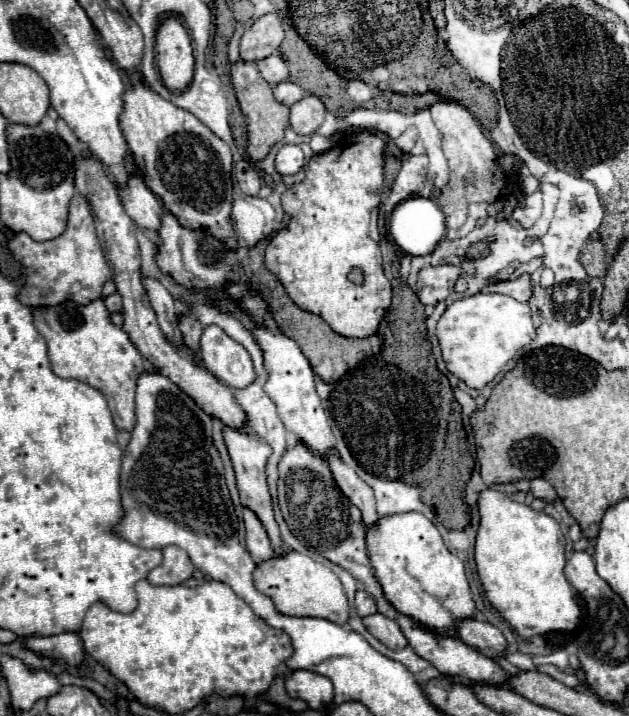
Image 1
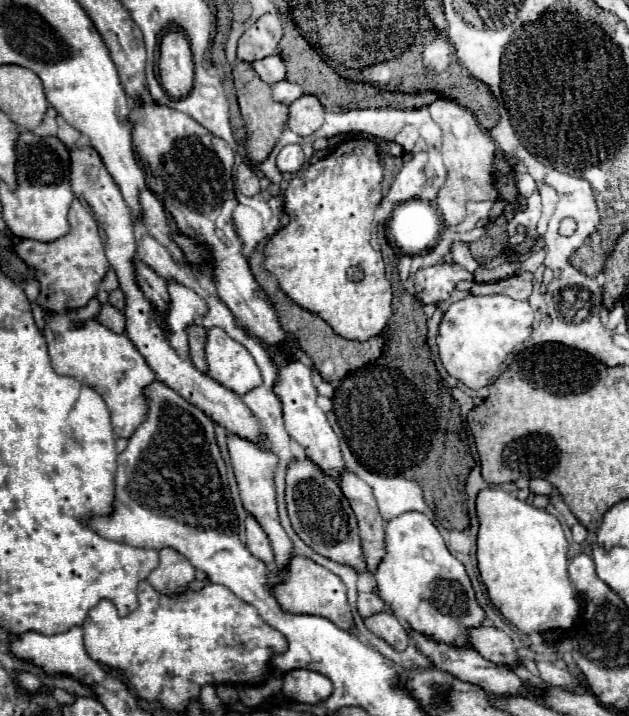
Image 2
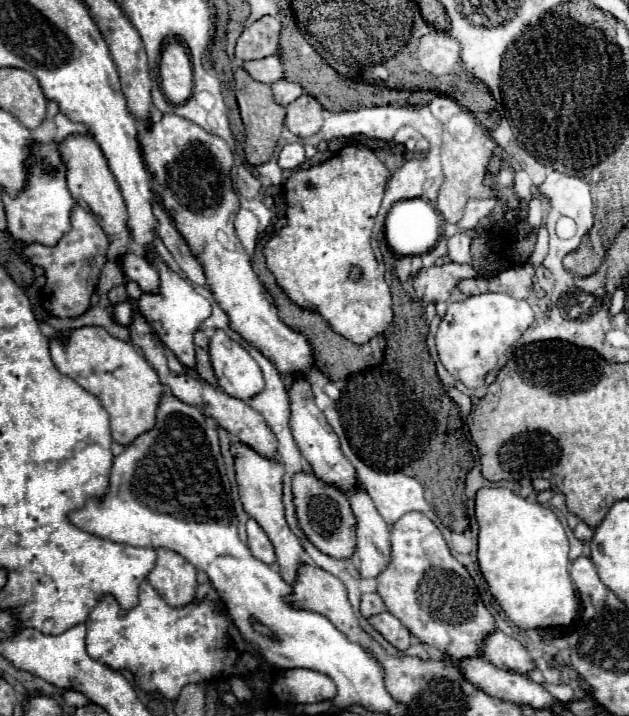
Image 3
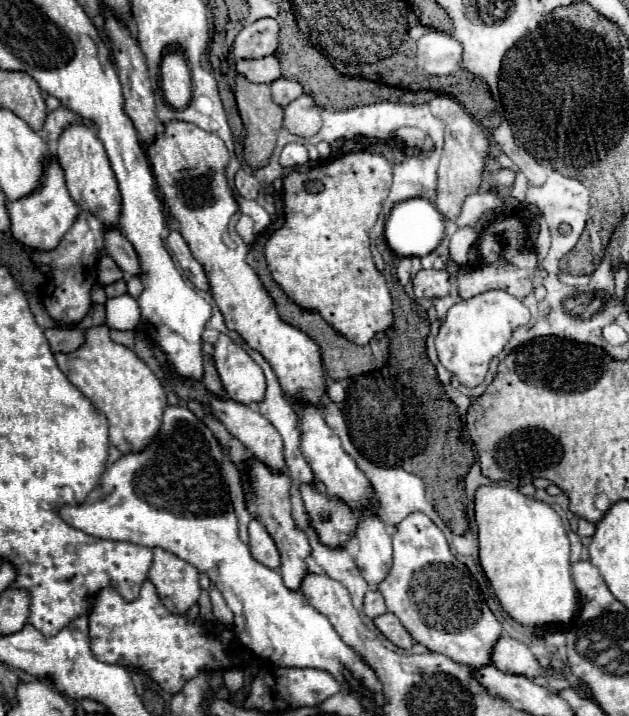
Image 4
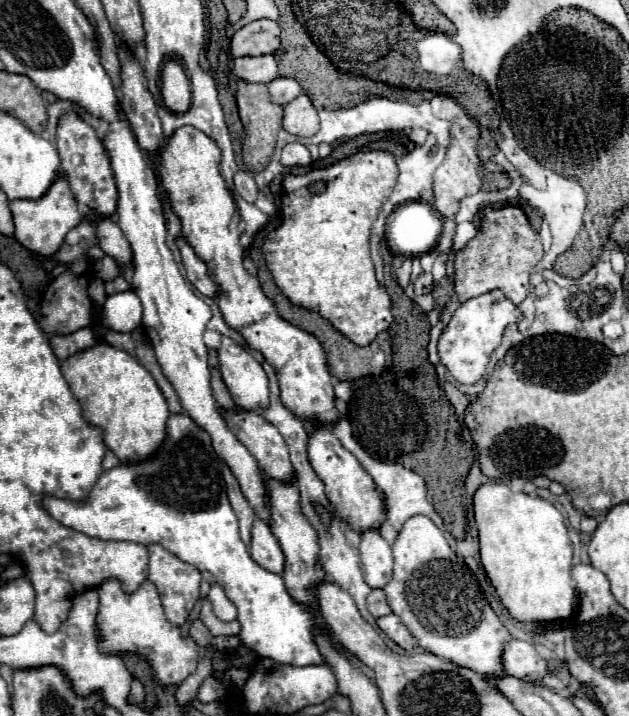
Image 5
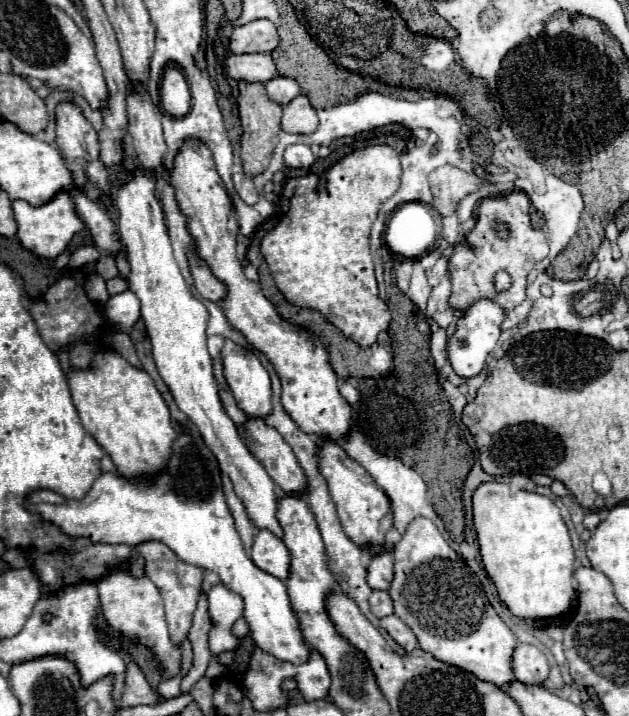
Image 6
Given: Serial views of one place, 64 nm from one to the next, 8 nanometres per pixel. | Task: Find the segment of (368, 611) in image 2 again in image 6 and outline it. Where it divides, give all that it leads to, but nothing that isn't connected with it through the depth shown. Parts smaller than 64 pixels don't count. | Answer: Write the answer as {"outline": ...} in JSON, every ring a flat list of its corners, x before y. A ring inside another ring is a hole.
{"outline":[[374,590,372,596,370,596,370,610,372,610,372,614,376,614,378,618,384,618,384,616,394,614,394,604,392,604,392,598,388,596,388,592]]}

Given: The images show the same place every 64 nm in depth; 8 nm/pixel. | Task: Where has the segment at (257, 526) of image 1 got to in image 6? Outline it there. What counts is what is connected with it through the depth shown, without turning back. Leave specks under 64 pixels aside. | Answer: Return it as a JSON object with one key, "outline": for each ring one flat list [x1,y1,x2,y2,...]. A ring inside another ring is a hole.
{"outline":[[260,530,256,534,250,558,258,568,264,568,264,572,272,572,272,576,280,576,280,580,288,580,288,568,292,556,286,544,280,538,272,536,272,532]]}

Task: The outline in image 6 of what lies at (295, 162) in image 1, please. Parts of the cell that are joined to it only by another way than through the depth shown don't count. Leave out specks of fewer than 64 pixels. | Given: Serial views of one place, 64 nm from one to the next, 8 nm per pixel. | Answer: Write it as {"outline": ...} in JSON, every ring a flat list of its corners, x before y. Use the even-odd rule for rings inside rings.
{"outline":[[292,144,284,152,284,162,292,168,310,168,316,162,316,158,306,144]]}

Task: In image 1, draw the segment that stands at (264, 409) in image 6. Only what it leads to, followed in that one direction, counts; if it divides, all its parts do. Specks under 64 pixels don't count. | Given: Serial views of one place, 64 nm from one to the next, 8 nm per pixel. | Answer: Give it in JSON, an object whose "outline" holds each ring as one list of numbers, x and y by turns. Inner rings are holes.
{"outline":[[206,326,200,338,200,350,204,368,230,388,246,388,256,380,250,354,222,328]]}

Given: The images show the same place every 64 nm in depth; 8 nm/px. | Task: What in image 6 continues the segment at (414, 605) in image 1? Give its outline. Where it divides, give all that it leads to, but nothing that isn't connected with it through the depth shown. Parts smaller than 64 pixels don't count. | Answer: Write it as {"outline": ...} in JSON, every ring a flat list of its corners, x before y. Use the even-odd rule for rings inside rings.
{"outline":[[412,520,392,554,394,580,388,594,394,600,394,614,412,628,420,648,440,662,464,668,498,688,516,682,516,676,512,676,512,648,518,644,516,634,490,606,478,576,448,546,432,520]]}

